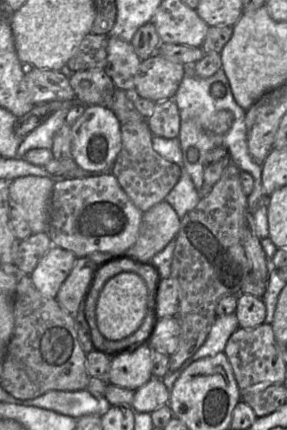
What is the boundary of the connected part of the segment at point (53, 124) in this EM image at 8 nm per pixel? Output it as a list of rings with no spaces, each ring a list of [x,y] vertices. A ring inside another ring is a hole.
[[[66,107],[58,109],[42,124],[23,137],[18,148],[16,158],[22,158],[27,151],[34,148],[51,149],[53,137],[59,128],[66,122],[65,118],[68,110],[69,109]]]

